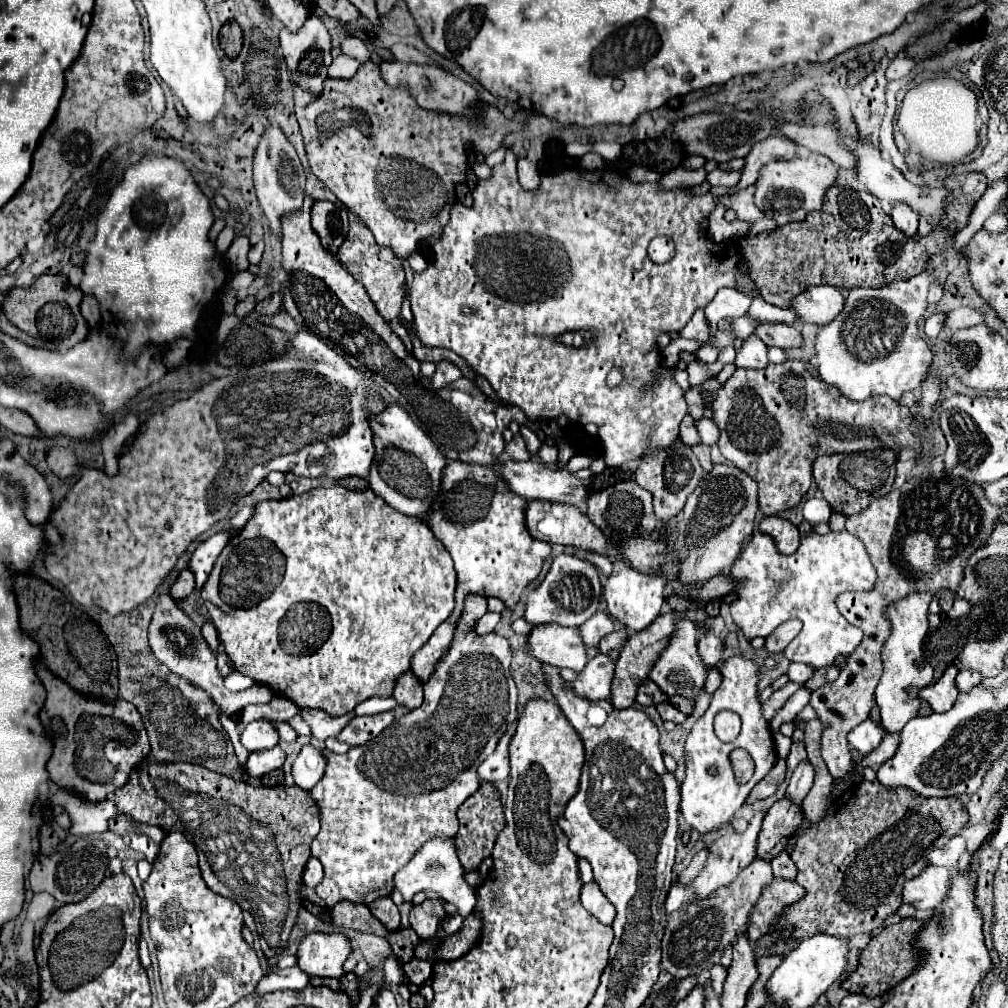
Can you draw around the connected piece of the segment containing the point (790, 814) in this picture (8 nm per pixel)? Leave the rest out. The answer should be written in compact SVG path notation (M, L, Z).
M782 799L770 807L764 817L762 829L758 833L758 849L756 857L764 861L774 859L788 843L790 835L798 831L802 823L802 811L792 805L788 799Z

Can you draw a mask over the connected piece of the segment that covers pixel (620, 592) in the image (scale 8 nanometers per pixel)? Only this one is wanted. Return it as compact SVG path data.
M620 565L620 571L610 575L604 587L604 597L608 601L610 615L618 619L630 633L642 631L650 625L664 603L664 575L662 573L638 573L638 569L630 565Z

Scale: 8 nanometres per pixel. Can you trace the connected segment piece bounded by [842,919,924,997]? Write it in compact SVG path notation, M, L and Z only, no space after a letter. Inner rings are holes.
M902 919L896 925L888 925L884 927L878 935L874 935L870 939L870 943L866 945L866 951L862 949L860 957L858 957L858 967L854 973L850 973L850 977L842 983L842 989L850 991L850 993L862 993L862 995L884 995L888 989L892 989L896 983L900 983L904 977L908 977L914 967L918 965L918 957L916 957L916 949L914 949L914 937L918 933L918 929L922 927L924 921L918 919Z

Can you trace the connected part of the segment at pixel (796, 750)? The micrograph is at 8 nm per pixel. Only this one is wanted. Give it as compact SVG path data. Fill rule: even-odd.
M794 741L792 743L792 749L790 749L790 755L786 757L786 763L788 763L788 769L794 771L800 763L806 761L806 749L804 749L804 743L802 741Z

